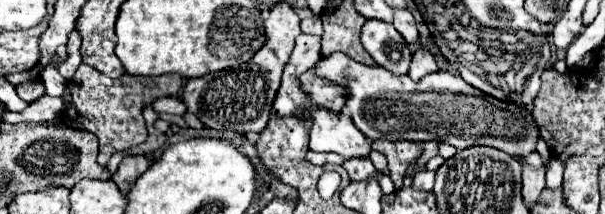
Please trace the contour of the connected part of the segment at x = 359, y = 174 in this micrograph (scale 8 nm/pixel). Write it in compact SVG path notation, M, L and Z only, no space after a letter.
M348 159L342 167L348 171L350 181L364 181L376 173L376 167L370 159Z

